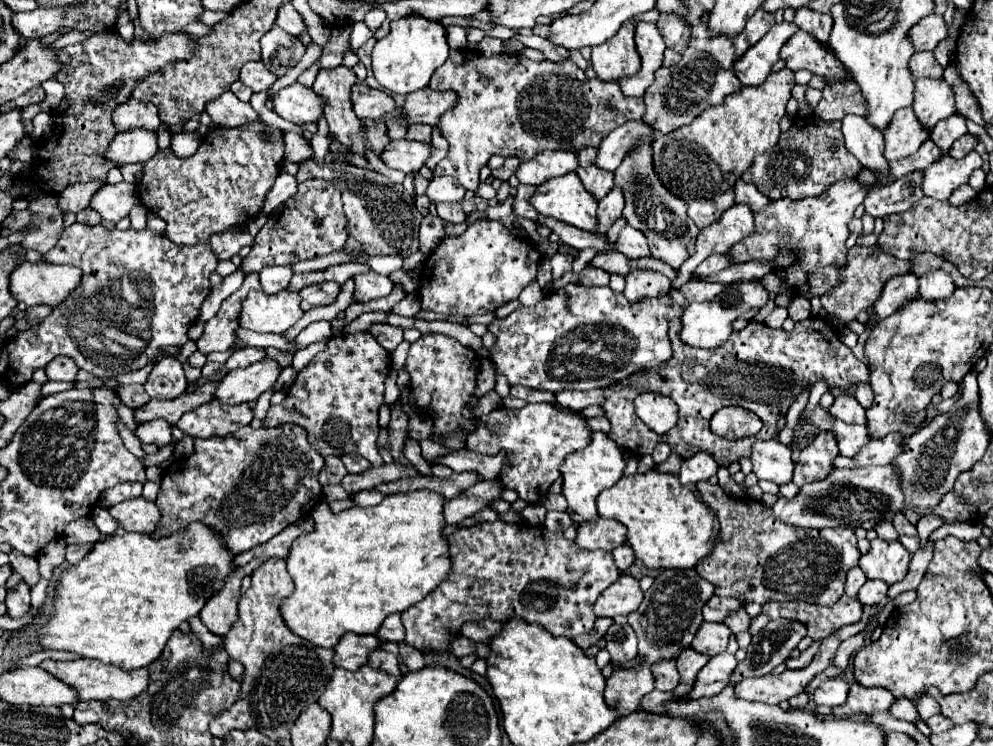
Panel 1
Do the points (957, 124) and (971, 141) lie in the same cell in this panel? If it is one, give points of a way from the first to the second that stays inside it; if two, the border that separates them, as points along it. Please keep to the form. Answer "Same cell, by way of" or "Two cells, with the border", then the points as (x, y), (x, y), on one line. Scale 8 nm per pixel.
Two cells, with the border (948, 154), (949, 150), (951, 149), (951, 146), (953, 145), (953, 142), (961, 138), (961, 136), (964, 136), (968, 133)

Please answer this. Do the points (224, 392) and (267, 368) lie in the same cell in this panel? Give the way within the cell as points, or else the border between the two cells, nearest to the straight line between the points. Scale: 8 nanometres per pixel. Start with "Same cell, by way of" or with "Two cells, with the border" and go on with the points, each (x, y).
Same cell, by way of (237, 381), (256, 378)

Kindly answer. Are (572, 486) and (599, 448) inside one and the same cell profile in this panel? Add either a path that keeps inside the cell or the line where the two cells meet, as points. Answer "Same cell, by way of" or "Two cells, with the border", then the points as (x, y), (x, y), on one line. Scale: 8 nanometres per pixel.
Same cell, by way of (585, 467)

